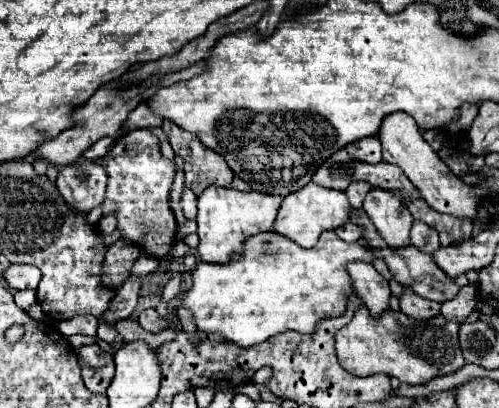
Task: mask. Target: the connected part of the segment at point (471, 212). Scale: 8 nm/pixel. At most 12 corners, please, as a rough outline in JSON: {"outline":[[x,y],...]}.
{"outline":[[408,114],[384,118],[384,162],[430,208],[476,222],[480,196],[440,160]]}

